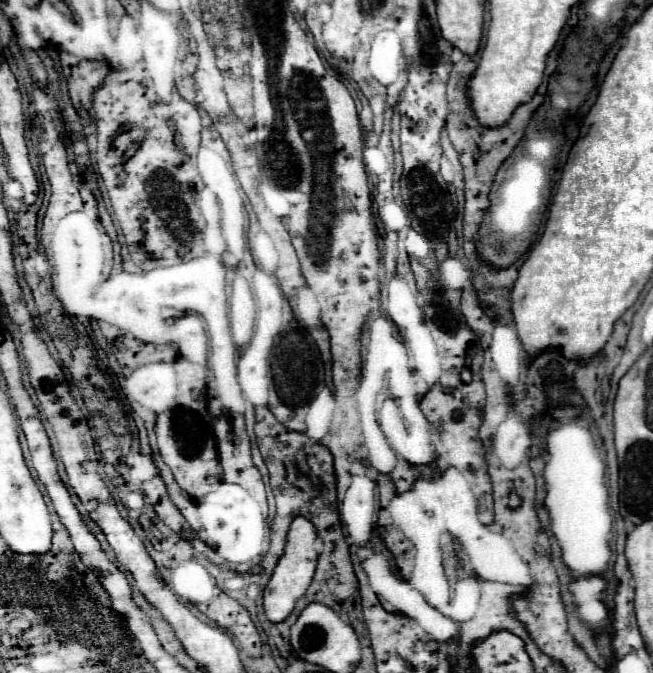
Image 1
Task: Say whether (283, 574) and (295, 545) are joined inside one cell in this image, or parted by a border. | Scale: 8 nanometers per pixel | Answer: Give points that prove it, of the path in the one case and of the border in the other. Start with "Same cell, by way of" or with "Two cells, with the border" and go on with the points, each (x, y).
Same cell, by way of (292, 560)

